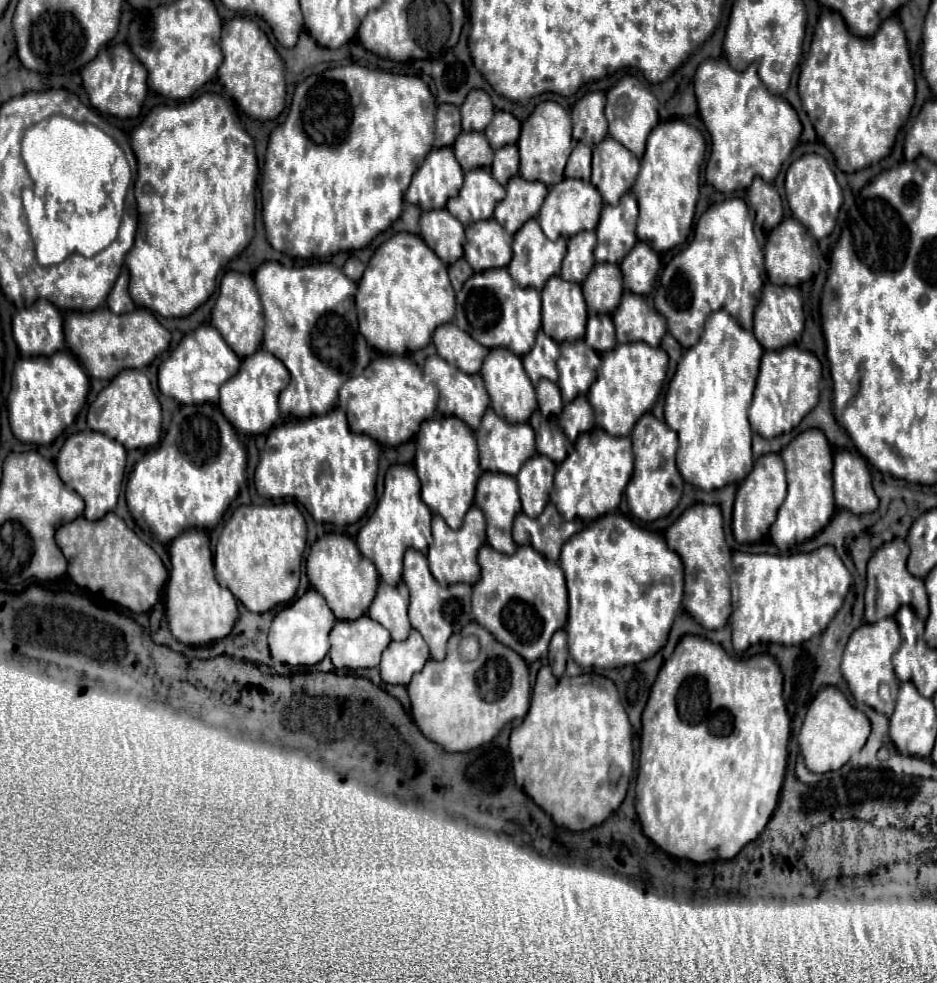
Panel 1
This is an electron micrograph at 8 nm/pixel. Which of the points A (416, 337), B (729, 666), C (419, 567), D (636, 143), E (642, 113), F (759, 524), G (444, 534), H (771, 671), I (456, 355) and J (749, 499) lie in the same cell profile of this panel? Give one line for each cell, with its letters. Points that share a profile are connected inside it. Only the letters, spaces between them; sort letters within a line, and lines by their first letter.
A
B H
C
D E
F J
G
I

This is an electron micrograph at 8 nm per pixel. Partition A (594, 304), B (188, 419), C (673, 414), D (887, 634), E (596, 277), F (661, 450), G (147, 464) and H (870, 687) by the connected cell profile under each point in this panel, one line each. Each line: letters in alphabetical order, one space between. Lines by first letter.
A E
B G
C
D H
F

